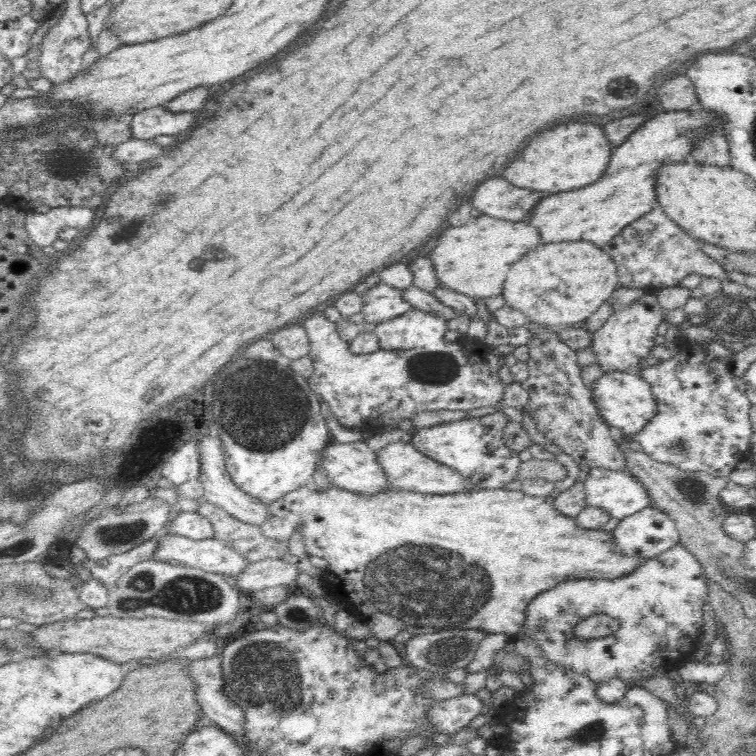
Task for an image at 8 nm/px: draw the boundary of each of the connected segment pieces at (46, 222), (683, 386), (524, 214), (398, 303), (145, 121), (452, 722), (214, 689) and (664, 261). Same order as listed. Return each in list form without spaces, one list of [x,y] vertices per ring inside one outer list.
[[[61,206],[51,208],[46,213],[29,212],[24,227],[27,239],[45,251],[50,251],[62,228],[90,228],[94,220],[96,214],[88,207]]]
[[[718,337],[702,344],[691,340],[680,344],[680,352],[676,350],[672,358],[639,371],[652,387],[658,411],[638,434],[626,436],[628,440],[639,442],[652,460],[684,471],[728,477],[739,461],[749,458],[753,433],[746,382],[732,374],[734,353]]]
[[[504,178],[486,180],[471,194],[474,194],[472,206],[478,210],[478,214],[514,222],[528,220],[538,200],[549,195],[512,186]]]
[[[379,283],[362,294],[361,313],[365,323],[379,323],[393,320],[411,312],[412,303],[402,297],[402,289]]]
[[[163,106],[138,112],[127,121],[131,124],[132,138],[153,139],[160,134],[174,136],[188,132],[202,112],[171,112]]]
[[[462,695],[434,702],[428,708],[428,721],[436,725],[438,732],[453,735],[466,728],[478,714],[484,712],[484,702],[477,695]]]
[[[214,656],[206,660],[194,660],[189,668],[190,674],[198,682],[196,701],[200,703],[202,714],[233,736],[245,735],[246,713],[224,693],[222,658]]]
[[[655,207],[648,214],[628,224],[603,248],[618,267],[620,286],[658,292],[661,288],[678,285],[688,274],[730,281],[730,275],[724,267],[703,252],[703,244],[703,241],[690,236],[681,226],[668,218],[664,209]]]

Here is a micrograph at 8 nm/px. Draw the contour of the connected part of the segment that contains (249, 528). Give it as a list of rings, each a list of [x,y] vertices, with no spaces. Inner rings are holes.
[[[205,501],[199,504],[197,514],[210,519],[214,537],[224,540],[249,563],[267,559],[282,559],[288,552],[289,544],[266,538],[258,526],[246,524],[231,517],[223,508]]]

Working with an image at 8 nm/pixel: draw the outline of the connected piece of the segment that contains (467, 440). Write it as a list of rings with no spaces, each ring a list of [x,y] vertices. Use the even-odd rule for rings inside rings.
[[[500,410],[481,417],[469,417],[418,429],[418,432],[412,435],[410,442],[422,454],[470,479],[476,488],[504,489],[508,482],[517,478],[521,463],[518,453],[506,446],[502,439],[508,421]]]

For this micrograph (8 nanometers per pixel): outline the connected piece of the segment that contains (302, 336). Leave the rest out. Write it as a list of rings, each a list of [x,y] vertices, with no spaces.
[[[288,324],[288,328],[274,332],[272,340],[274,340],[274,348],[290,360],[306,356],[310,352],[310,339],[302,325]]]

